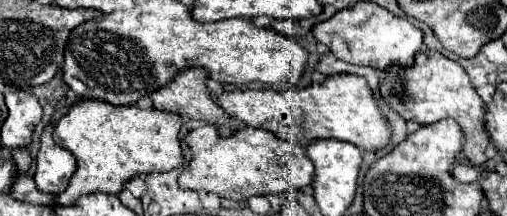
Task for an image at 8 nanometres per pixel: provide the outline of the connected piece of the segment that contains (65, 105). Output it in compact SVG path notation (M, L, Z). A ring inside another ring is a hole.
M77 97L75 101L69 101L69 99L59 101L55 107L55 113L51 117L51 123L43 129L41 147L39 147L37 165L35 165L35 183L43 193L57 195L57 193L65 191L69 185L69 179L73 177L73 173L77 169L75 157L53 141L53 127L79 101L81 101L81 97Z

